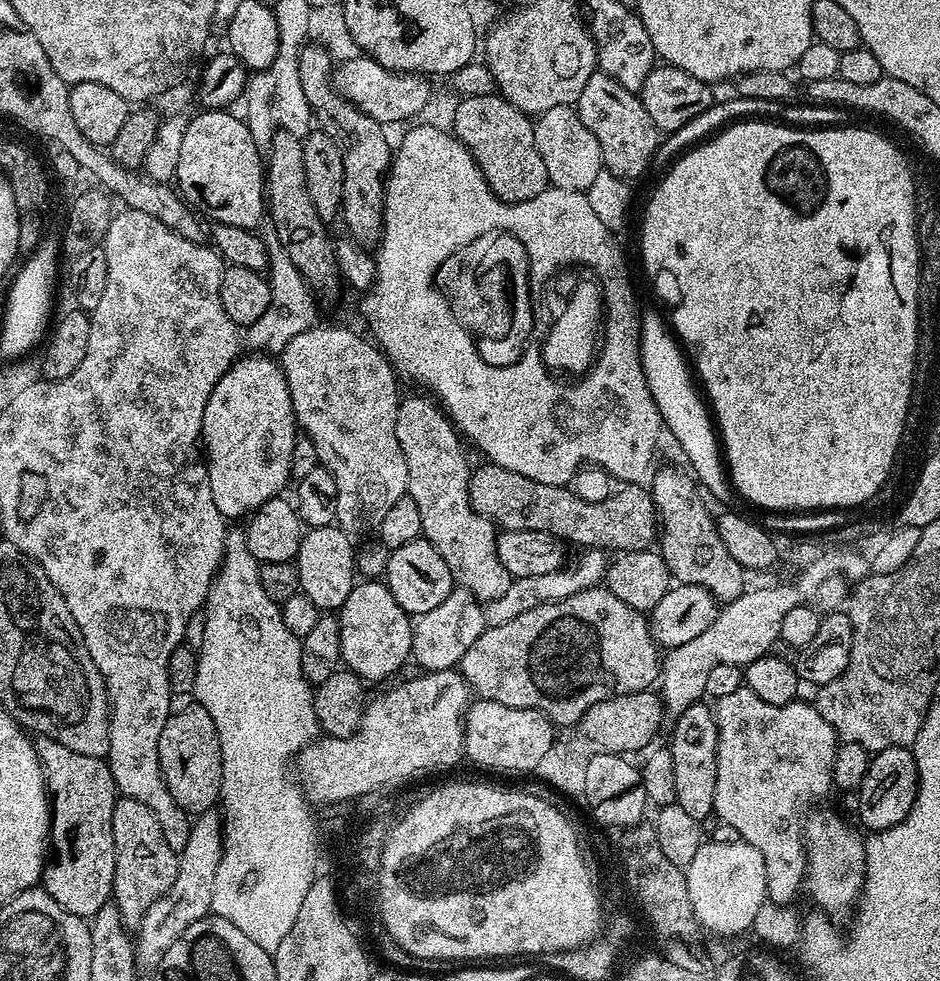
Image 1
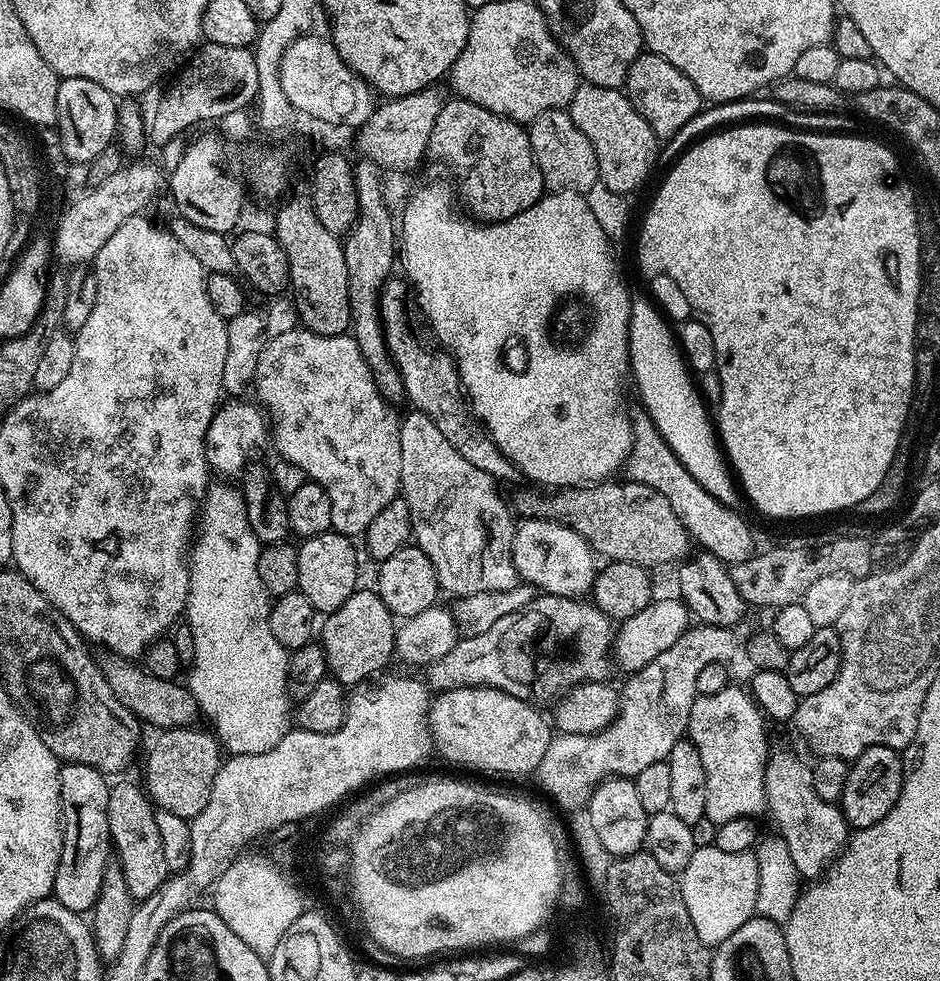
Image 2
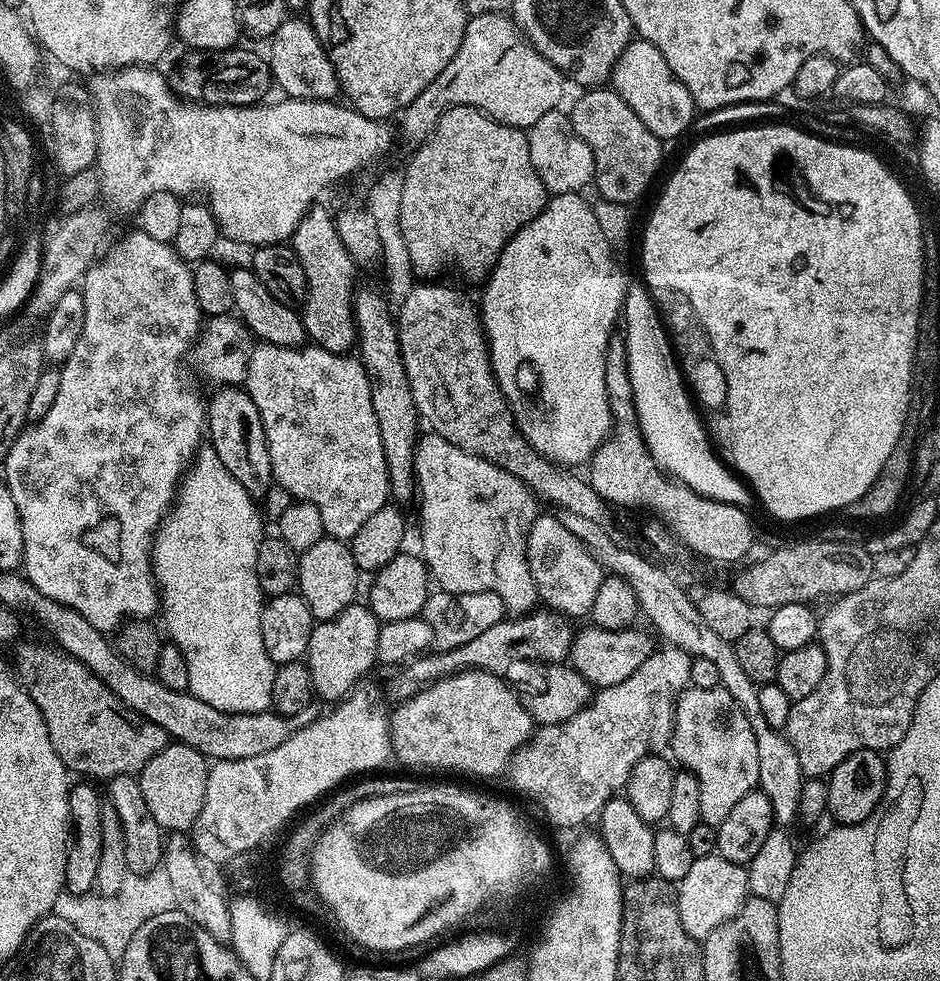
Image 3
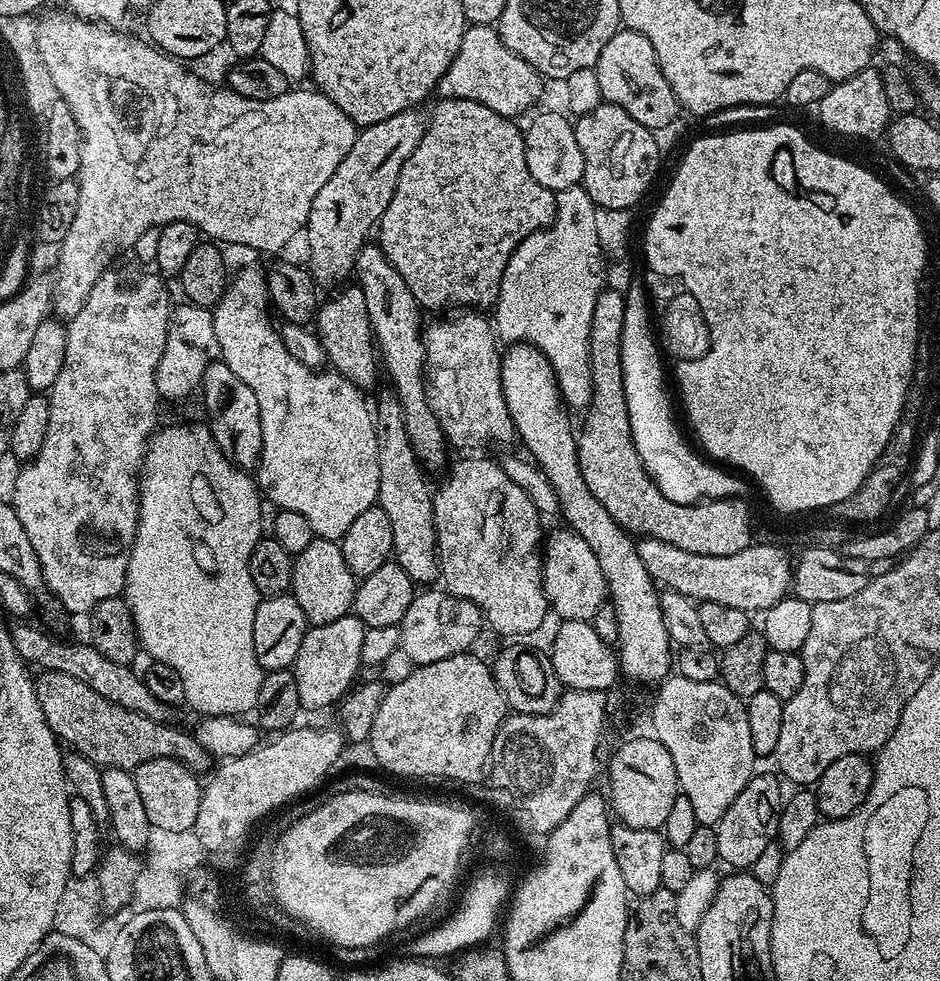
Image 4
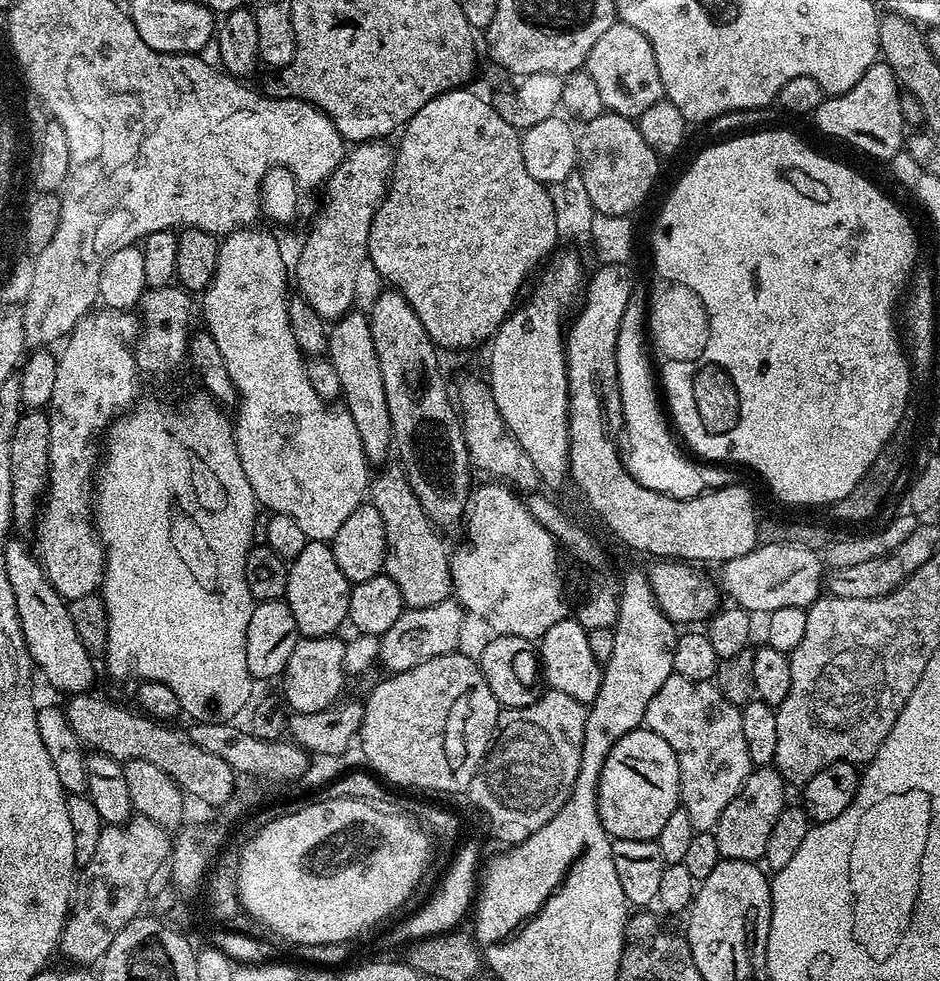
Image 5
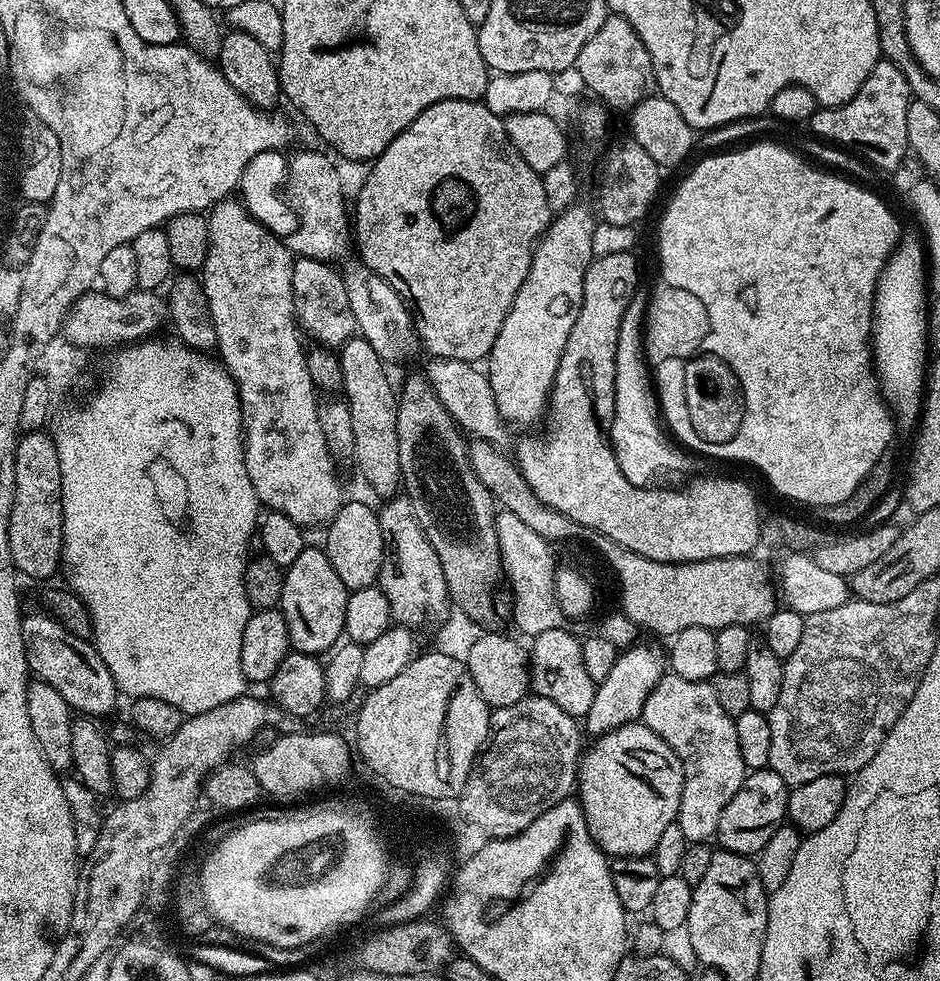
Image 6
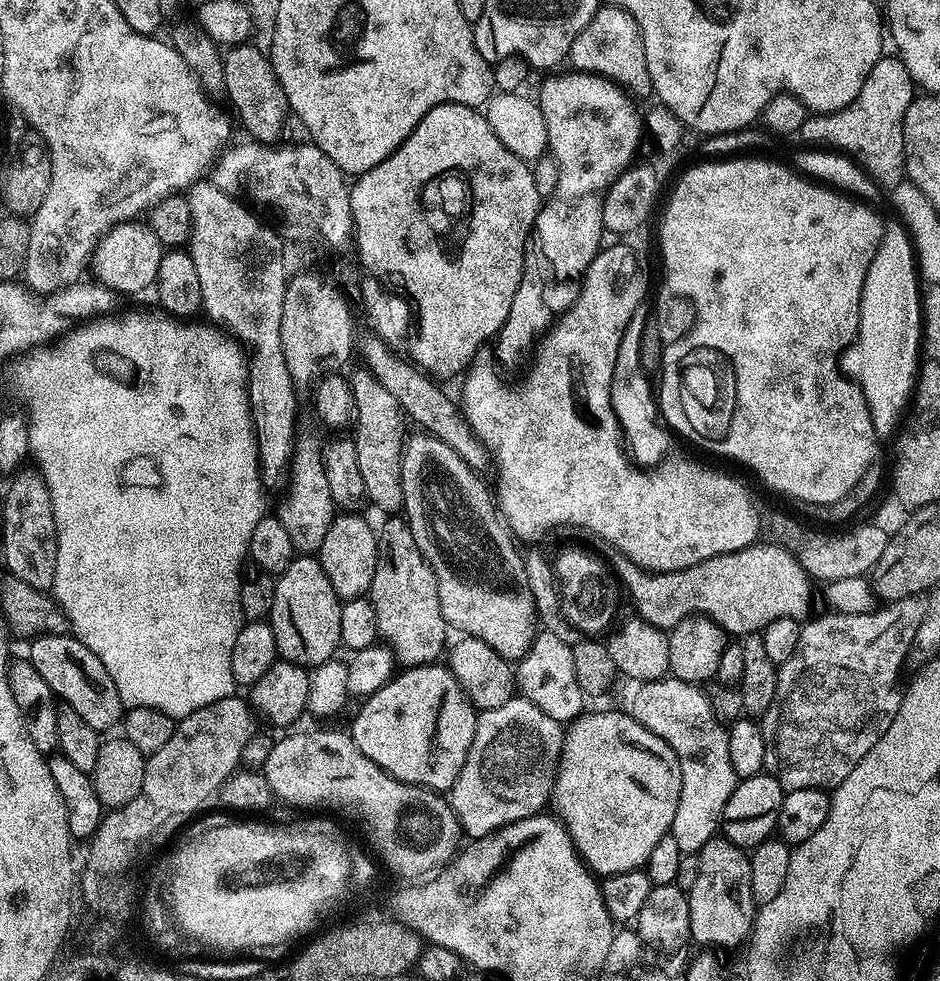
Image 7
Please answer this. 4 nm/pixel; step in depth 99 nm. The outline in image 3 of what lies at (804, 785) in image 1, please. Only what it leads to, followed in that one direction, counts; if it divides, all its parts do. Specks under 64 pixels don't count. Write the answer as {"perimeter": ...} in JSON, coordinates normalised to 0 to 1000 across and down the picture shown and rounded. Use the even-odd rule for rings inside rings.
{"perimeter":[[[731,700],[719,714],[719,727],[715,741],[715,756],[713,767],[719,770],[718,778],[724,784],[738,789],[743,795],[745,820],[747,822],[746,837],[751,840],[764,842],[781,826],[781,821],[796,807],[806,800],[806,766],[802,745],[794,734],[794,729],[786,722],[785,716],[773,706],[773,703],[764,701]]]}

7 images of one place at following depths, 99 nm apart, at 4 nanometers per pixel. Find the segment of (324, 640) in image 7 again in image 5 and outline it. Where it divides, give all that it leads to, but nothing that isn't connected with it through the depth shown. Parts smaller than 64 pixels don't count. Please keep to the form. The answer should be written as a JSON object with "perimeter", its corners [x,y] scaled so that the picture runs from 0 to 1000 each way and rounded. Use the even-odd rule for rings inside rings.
{"perimeter":[[[329,550],[321,565],[306,575],[302,611],[309,618],[309,626],[313,626],[313,634],[317,634],[320,649],[359,647],[363,643],[361,640],[370,632],[373,604],[374,596],[370,594],[368,585],[360,581],[352,554]]]}

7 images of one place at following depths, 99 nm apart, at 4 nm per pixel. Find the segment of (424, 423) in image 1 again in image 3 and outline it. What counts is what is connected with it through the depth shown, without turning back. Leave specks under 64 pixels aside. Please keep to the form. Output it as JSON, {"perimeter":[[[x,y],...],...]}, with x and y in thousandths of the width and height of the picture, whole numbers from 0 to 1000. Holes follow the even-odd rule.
{"perimeter":[[[459,438],[452,439],[443,451],[443,466],[440,467],[440,475],[443,476],[443,487],[440,490],[440,502],[447,506],[447,559],[449,570],[455,577],[459,590],[464,591],[469,600],[473,603],[524,603],[530,606],[530,610],[534,610],[537,621],[545,626],[561,626],[571,619],[572,609],[570,598],[568,597],[568,589],[564,585],[564,577],[560,569],[560,552],[564,544],[564,536],[570,531],[572,525],[572,511],[567,506],[566,501],[557,494],[554,489],[547,487],[547,483],[543,483],[538,479],[534,479],[530,475],[526,475],[521,471],[517,471],[513,467],[509,467],[504,463],[500,463],[496,459],[491,459],[487,455],[483,455],[479,451],[474,451],[474,446],[470,446],[464,440]]]}

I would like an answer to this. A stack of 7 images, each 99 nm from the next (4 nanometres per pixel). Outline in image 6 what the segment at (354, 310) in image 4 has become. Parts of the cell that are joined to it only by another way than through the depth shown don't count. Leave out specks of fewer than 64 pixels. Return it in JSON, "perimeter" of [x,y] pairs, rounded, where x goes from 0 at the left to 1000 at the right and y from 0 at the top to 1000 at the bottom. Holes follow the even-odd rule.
{"perimeter":[[[382,343],[362,352],[360,356],[362,372],[364,373],[365,407],[370,413],[377,430],[377,451],[374,459],[377,470],[383,476],[387,489],[404,505],[404,508],[416,508],[422,505],[428,493],[426,484],[426,468],[423,467],[423,426],[421,413],[423,411],[419,391],[413,388],[410,368],[404,366],[402,357],[394,353]]]}

